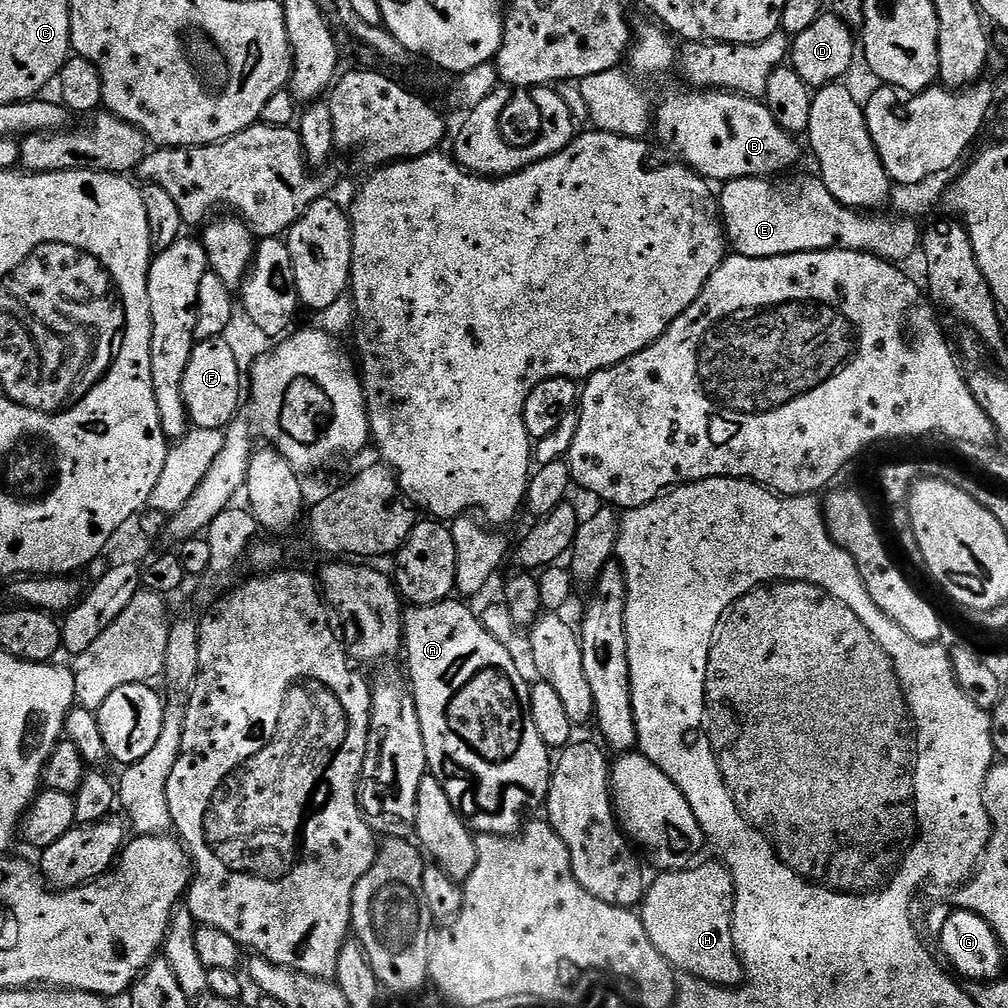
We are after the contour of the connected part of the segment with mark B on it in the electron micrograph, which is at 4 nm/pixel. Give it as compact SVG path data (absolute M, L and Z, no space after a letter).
M688 90L692 92L672 92L654 108L654 135L673 152L679 163L689 167L709 182L727 182L738 178L762 176L776 178L787 168L792 168L800 160L797 137L788 132L774 118L767 103L751 96L741 96L738 92L723 90Z

